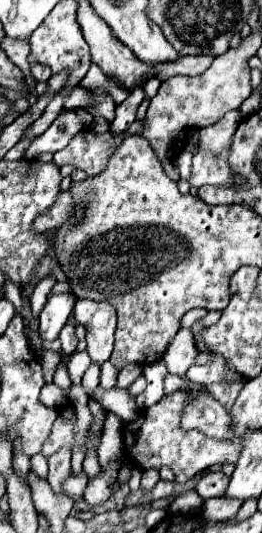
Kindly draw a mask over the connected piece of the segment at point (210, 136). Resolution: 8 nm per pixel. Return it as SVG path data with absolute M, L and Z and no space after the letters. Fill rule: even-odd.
M234 109L228 111L214 125L200 129L200 151L194 155L194 169L190 177L192 187L196 189L202 185L228 187L238 183L238 177L230 175L230 169L226 165L226 149L240 121L242 113L240 109Z

